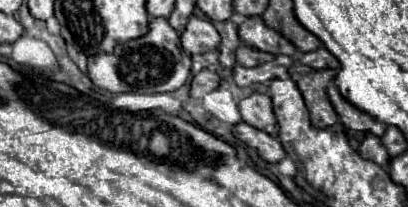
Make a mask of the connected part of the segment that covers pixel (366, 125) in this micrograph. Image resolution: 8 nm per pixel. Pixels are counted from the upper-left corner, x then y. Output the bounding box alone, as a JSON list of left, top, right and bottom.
[327,82,387,136]

